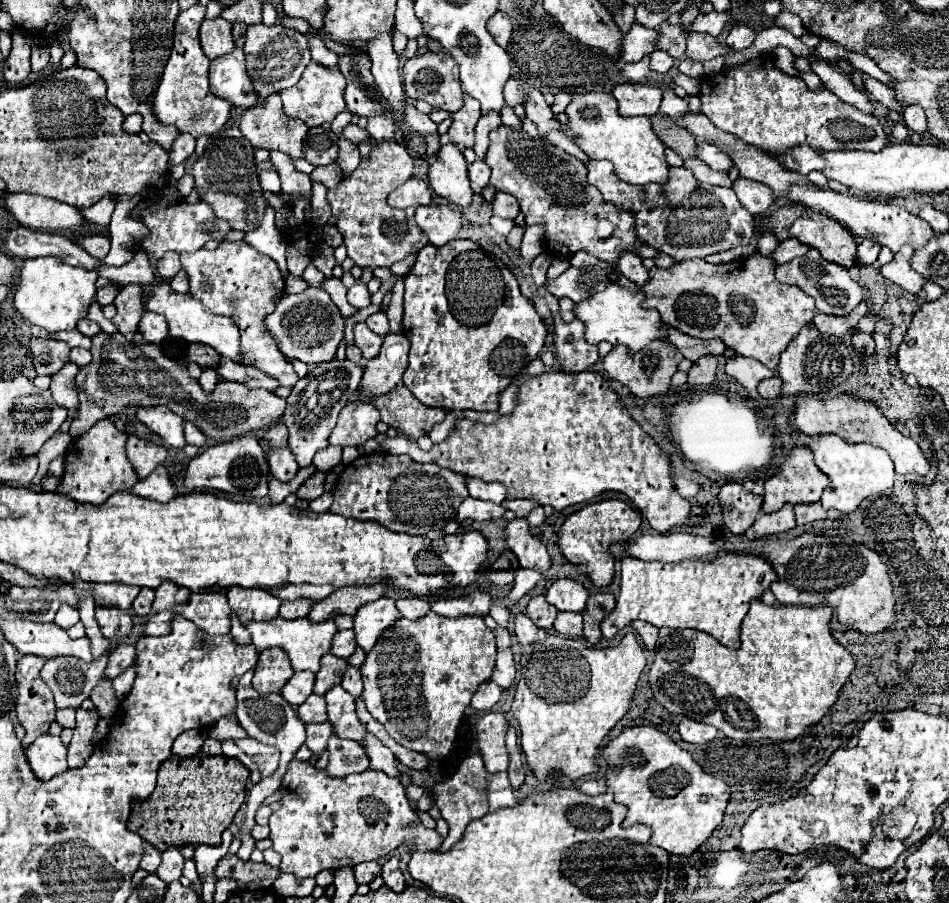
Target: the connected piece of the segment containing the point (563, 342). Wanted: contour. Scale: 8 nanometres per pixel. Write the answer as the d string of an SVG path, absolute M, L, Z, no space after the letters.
M554 314L554 346L556 358L566 372L584 372L598 360L598 346L588 344L582 336L582 322L566 324L560 314Z

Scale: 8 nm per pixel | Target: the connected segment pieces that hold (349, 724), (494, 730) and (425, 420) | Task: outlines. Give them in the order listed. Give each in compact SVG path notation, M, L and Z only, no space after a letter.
M340 684L330 688L330 692L326 692L324 698L328 702L328 720L332 722L334 732L340 738L360 742L364 738L366 728L360 724L360 720L356 716L354 698Z
M482 712L476 722L478 734L478 748L484 760L486 770L500 772L508 768L508 752L504 746L506 734L506 716L498 712Z
M402 382L396 384L394 392L388 392L386 396L374 396L372 404L380 410L382 422L414 440L428 436L430 430L448 414L444 408L430 408L418 402Z

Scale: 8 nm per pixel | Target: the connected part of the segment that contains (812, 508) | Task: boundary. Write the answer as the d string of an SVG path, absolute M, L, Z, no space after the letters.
M820 502L818 504L796 504L794 512L796 512L798 526L814 522L814 520L824 520L824 518L836 518L838 516L836 510L824 510Z

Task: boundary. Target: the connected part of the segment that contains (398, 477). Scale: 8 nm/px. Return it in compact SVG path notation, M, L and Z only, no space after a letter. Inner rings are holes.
M388 452L362 454L348 464L334 484L334 502L330 512L356 520L374 520L392 532L424 536L430 530L442 530L456 518L456 510L468 496L462 474L438 464L418 464L410 456L392 456ZM392 486L392 508L390 508Z

